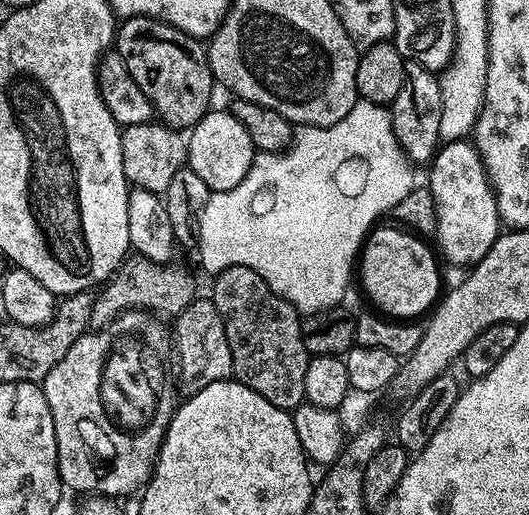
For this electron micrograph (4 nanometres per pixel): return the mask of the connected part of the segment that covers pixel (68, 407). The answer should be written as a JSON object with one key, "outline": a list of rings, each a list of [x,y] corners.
{"outline":[[[90,329],[86,331],[85,334],[79,337],[79,341],[75,341],[75,345],[71,345],[71,349],[67,349],[67,357],[63,357],[63,361],[59,361],[59,365],[55,365],[55,369],[51,369],[51,373],[47,373],[47,377],[43,380],[43,390],[45,392],[45,396],[47,397],[47,405],[51,409],[51,421],[55,425],[55,445],[57,446],[57,468],[59,469],[61,486],[62,488],[68,489],[70,492],[73,493],[80,493],[79,491],[85,491],[81,493],[96,493],[99,495],[109,497],[111,496],[112,483],[117,483],[117,471],[113,471],[111,469],[113,467],[117,467],[117,463],[113,463],[113,465],[103,465],[103,463],[99,463],[99,465],[91,467],[91,463],[93,463],[93,457],[83,457],[83,435],[77,435],[77,433],[83,433],[83,429],[85,429],[85,423],[87,423],[87,405],[95,403],[95,407],[97,407],[97,402],[99,402],[99,400],[101,399],[101,377],[103,369],[105,368],[105,358],[106,356],[109,355],[115,342],[115,336],[113,336],[111,332],[112,330],[109,329]]]}

